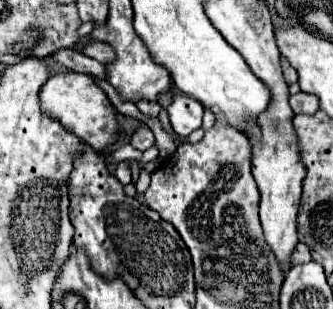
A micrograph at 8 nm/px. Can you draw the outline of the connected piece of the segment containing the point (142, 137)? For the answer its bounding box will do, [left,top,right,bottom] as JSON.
[132,127,154,151]

